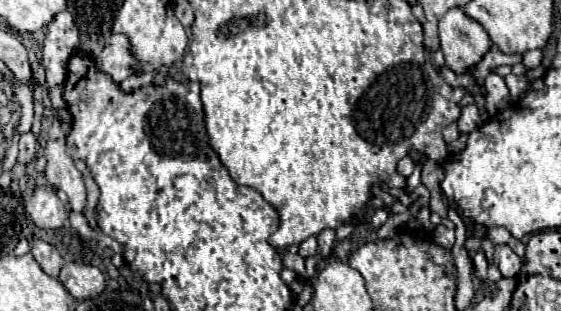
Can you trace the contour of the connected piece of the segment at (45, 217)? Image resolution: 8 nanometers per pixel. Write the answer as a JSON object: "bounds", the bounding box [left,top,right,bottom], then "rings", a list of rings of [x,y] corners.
{"bounds":[25,185,67,229],"rings":[[[47,185],[35,187],[25,209],[27,209],[29,217],[33,219],[33,223],[41,229],[59,229],[59,227],[63,227],[63,223],[67,219],[67,209],[65,209],[63,201],[57,197],[55,189],[51,189]]]}

